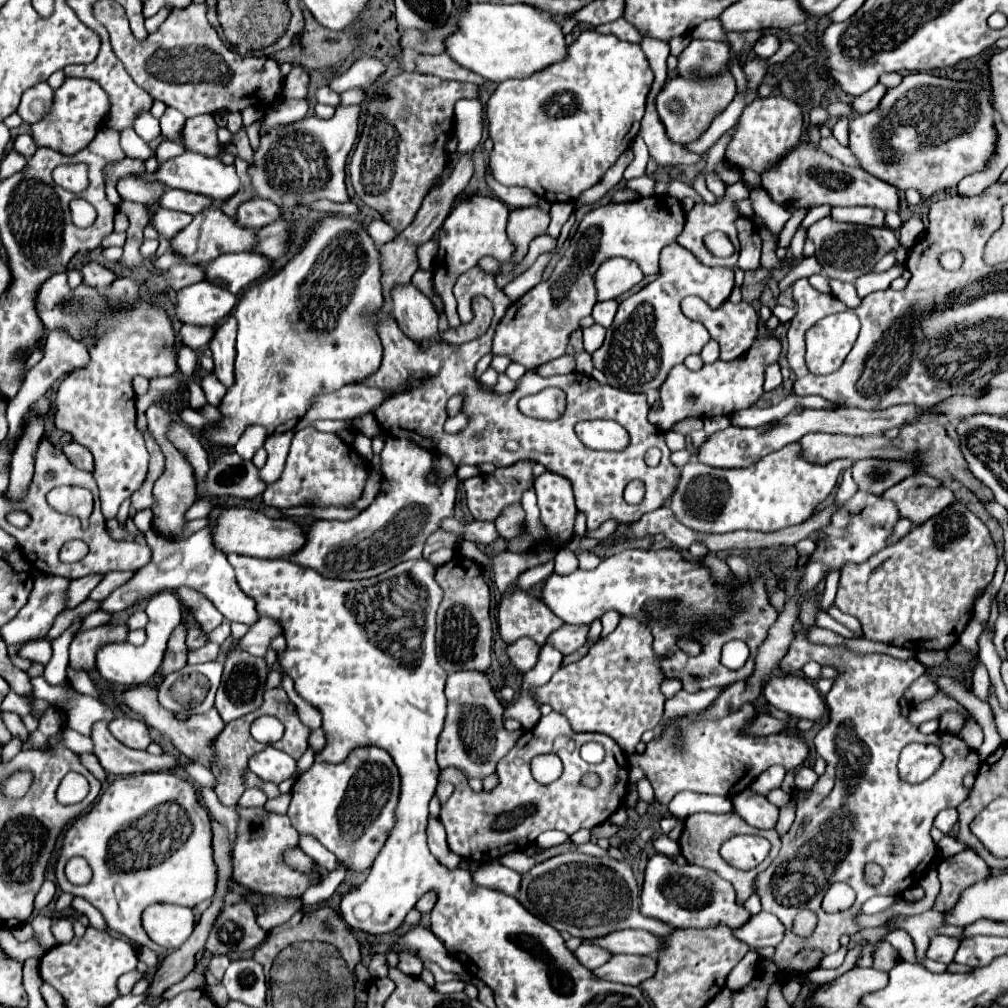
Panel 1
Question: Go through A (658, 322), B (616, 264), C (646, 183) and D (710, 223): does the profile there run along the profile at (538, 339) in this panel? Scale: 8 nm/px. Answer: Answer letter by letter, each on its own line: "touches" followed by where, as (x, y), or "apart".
A: touches (660, 255)
B: touches (607, 259)
C: touches (648, 196)
D: touches (682, 227)

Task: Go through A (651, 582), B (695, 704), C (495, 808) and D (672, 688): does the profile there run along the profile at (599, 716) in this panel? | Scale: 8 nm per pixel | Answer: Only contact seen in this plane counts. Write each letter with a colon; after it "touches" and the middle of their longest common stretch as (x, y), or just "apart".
A: touches (652, 640)
B: touches (663, 707)
C: touches (591, 731)
D: touches (660, 688)

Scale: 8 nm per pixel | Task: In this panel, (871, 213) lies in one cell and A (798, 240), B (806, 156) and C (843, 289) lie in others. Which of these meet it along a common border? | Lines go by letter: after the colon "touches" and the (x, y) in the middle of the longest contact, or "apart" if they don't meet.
A: apart
B: touches (860, 205)
C: apart

